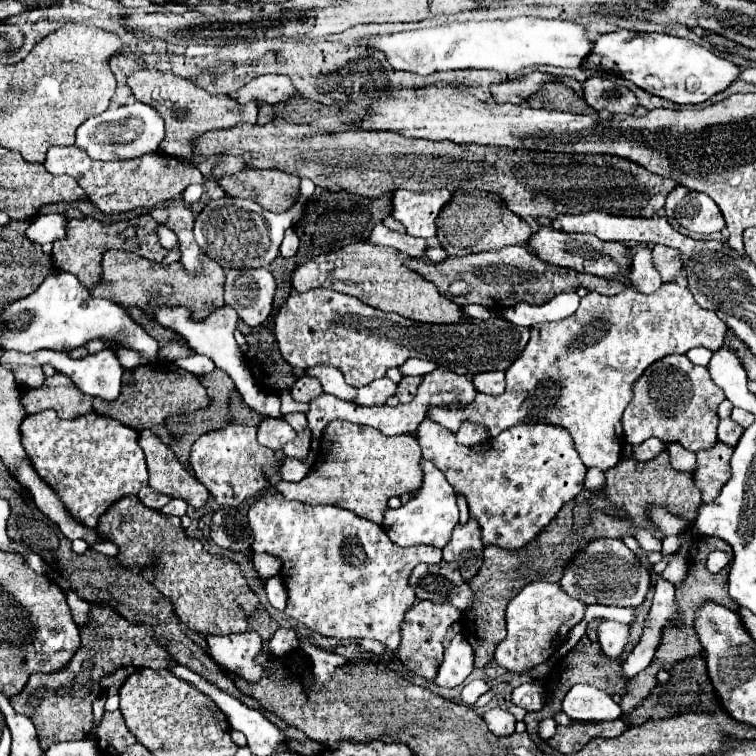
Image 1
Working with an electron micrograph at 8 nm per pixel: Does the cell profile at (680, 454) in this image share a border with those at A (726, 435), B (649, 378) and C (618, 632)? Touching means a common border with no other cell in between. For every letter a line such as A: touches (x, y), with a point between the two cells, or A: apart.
A: apart
B: touches (682, 446)
C: apart

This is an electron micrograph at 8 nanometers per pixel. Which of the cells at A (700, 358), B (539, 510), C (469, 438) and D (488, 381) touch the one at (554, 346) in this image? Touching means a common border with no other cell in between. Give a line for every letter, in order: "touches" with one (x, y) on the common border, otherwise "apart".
A: touches (700, 346)
B: touches (552, 424)
C: touches (474, 424)
D: touches (500, 393)

